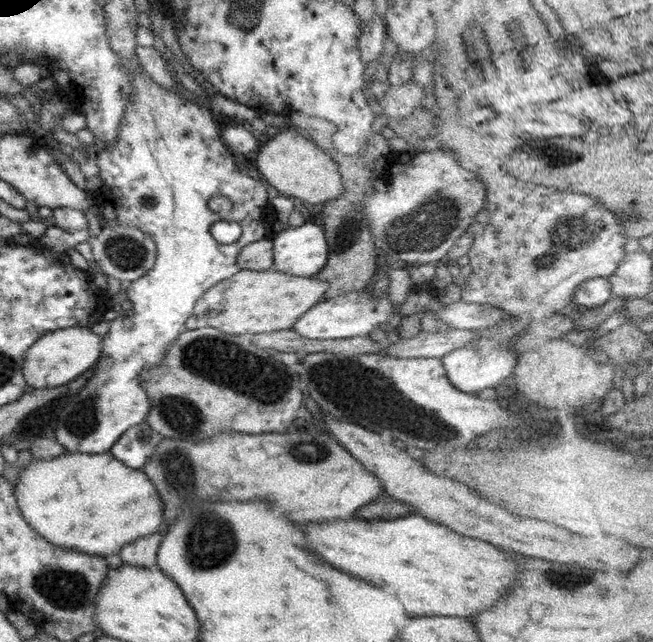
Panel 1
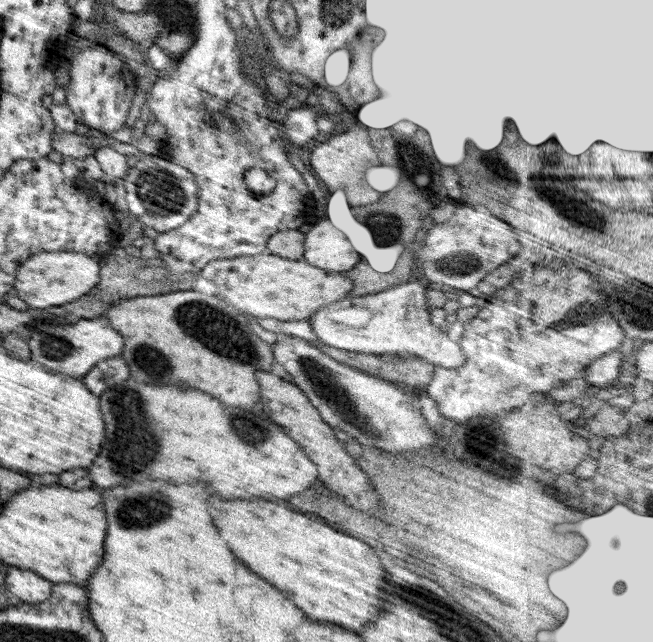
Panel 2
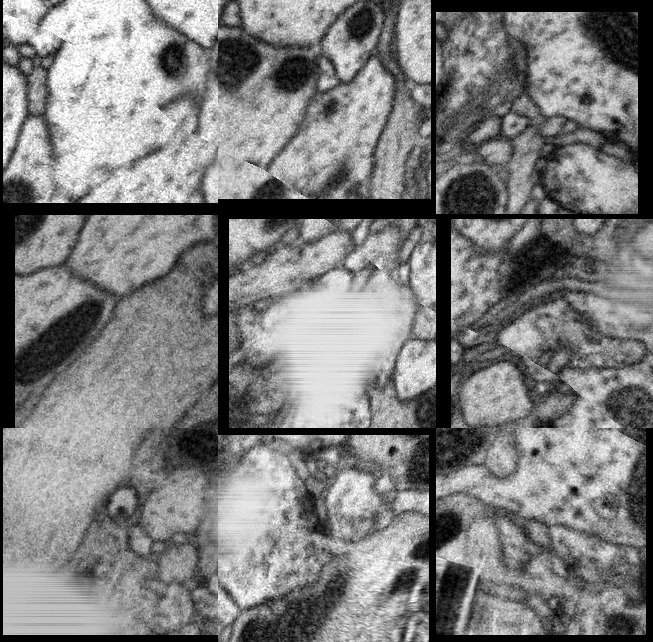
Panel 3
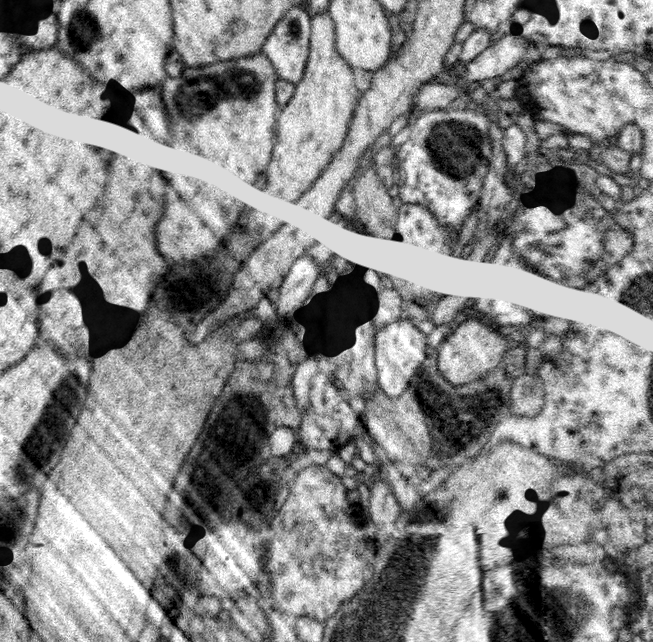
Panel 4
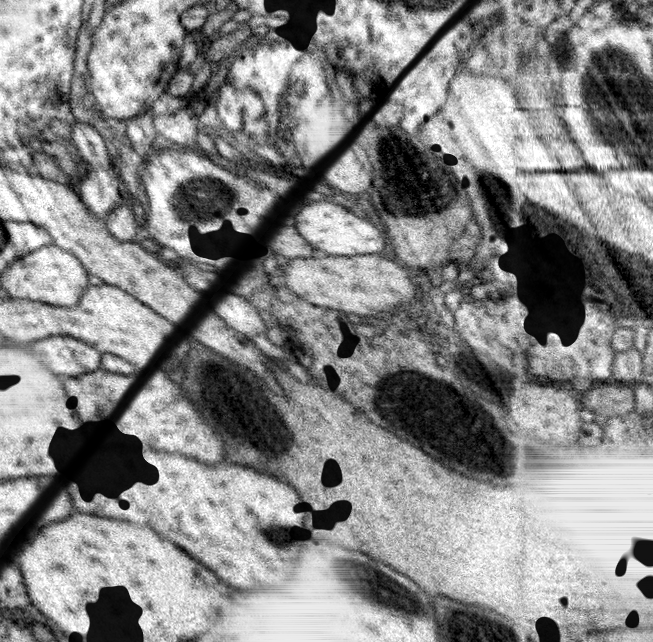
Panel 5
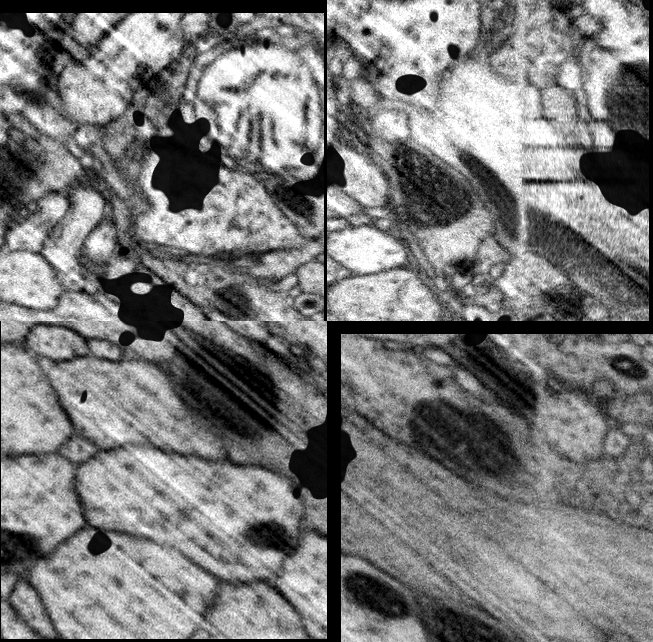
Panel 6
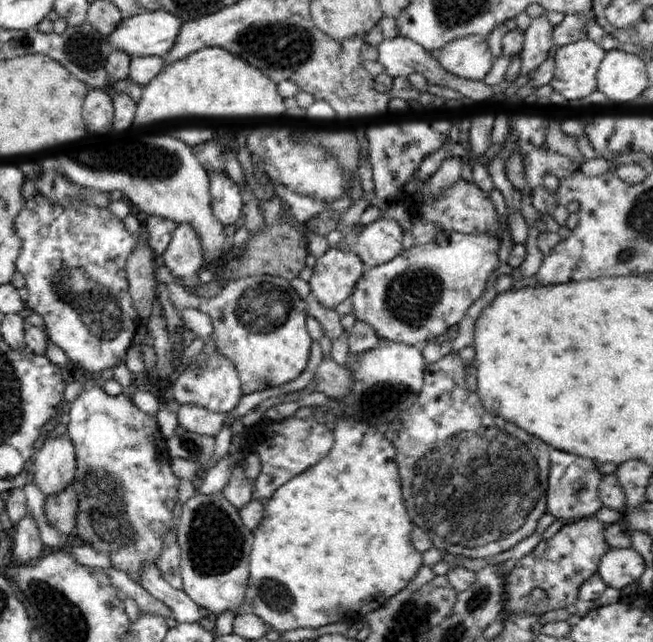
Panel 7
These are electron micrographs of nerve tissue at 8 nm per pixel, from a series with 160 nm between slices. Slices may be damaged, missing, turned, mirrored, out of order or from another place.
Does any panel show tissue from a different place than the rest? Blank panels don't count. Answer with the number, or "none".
7

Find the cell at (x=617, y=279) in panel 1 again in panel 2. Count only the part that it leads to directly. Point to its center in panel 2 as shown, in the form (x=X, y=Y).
(x=652, y=359)

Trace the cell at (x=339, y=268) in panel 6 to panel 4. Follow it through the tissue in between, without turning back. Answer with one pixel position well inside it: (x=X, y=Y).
(x=385, y=307)

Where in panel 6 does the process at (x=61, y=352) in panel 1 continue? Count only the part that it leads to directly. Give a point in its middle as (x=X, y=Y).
(x=22, y=279)

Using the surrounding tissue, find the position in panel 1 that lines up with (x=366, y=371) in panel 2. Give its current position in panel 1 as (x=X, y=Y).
(x=379, y=357)

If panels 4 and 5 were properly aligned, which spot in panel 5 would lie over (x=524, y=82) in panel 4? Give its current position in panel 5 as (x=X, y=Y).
(x=112, y=121)

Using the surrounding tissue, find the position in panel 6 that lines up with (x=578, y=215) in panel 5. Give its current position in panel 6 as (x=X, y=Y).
(x=582, y=222)

